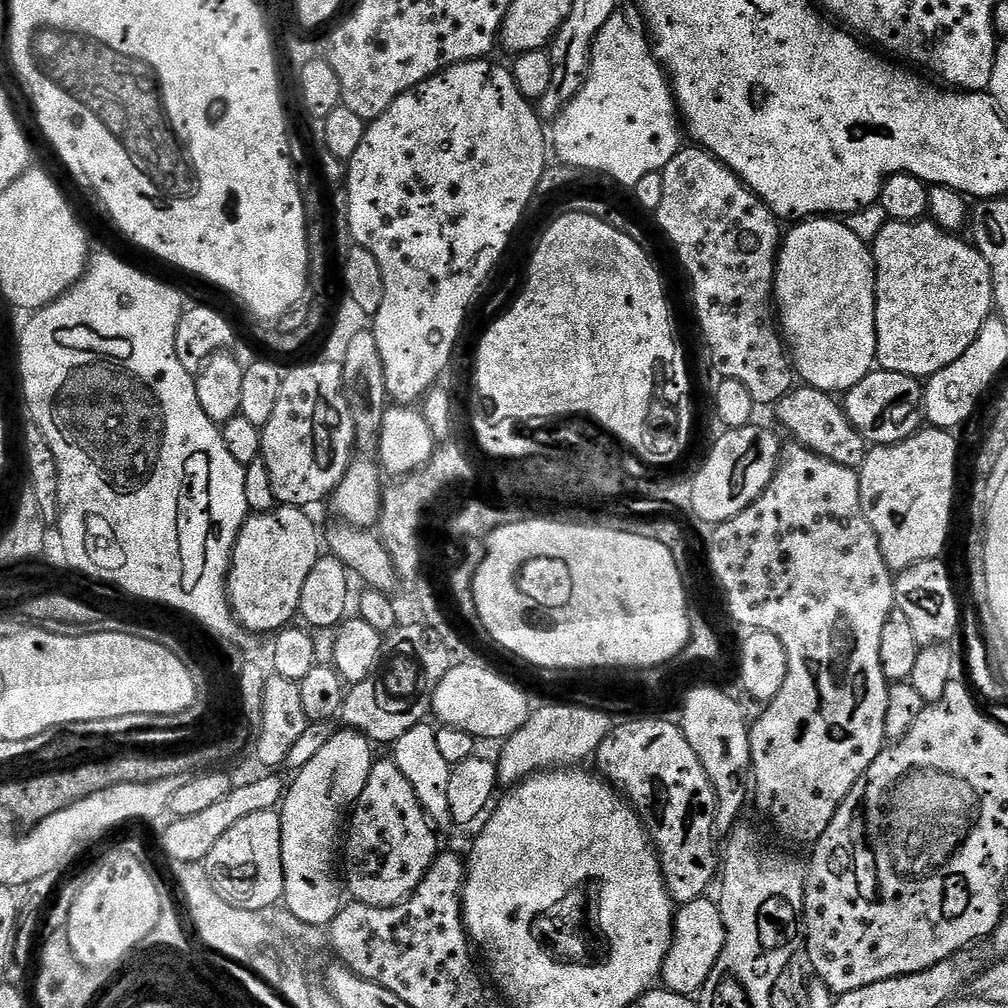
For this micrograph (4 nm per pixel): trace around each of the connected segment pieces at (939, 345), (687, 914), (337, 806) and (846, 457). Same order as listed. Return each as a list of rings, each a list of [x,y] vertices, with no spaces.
[[[925,218],[914,222],[893,220],[885,225],[885,228],[883,225],[877,231],[876,239],[870,244],[872,260],[876,264],[876,364],[885,372],[927,378],[938,374],[938,370],[946,370],[946,366],[958,362],[958,358],[962,358],[962,354],[966,354],[966,350],[970,350],[974,338],[978,338],[978,330],[982,330],[984,323],[993,315],[992,271],[986,258],[982,258],[982,254],[976,249],[975,244],[967,239],[959,240],[961,237],[957,233],[939,228],[931,219]]]
[[[701,898],[689,904],[681,904],[676,914],[672,945],[664,963],[662,984],[668,991],[677,992],[679,996],[695,997],[699,993],[706,978],[710,978],[710,970],[714,970],[718,954],[722,954],[722,946],[726,942],[720,905],[715,899],[708,899]]]
[[[355,730],[333,731],[332,737],[302,766],[299,772],[291,777],[287,785],[282,803],[279,805],[280,825],[282,826],[282,870],[284,871],[284,898],[283,907],[294,918],[304,924],[309,924],[318,929],[331,925],[332,920],[340,913],[342,899],[342,884],[332,873],[332,863],[338,860],[338,840],[336,835],[341,835],[339,828],[340,819],[345,819],[346,813],[355,805],[357,798],[366,790],[366,778],[370,778],[370,770],[374,763],[372,756],[373,741]]]
[[[796,386],[778,401],[774,406],[774,412],[777,422],[792,435],[789,437],[803,448],[808,448],[830,462],[838,462],[838,466],[858,470],[864,465],[870,445],[862,438],[862,434],[858,434],[858,430],[854,430],[841,401],[833,393],[807,386]]]

